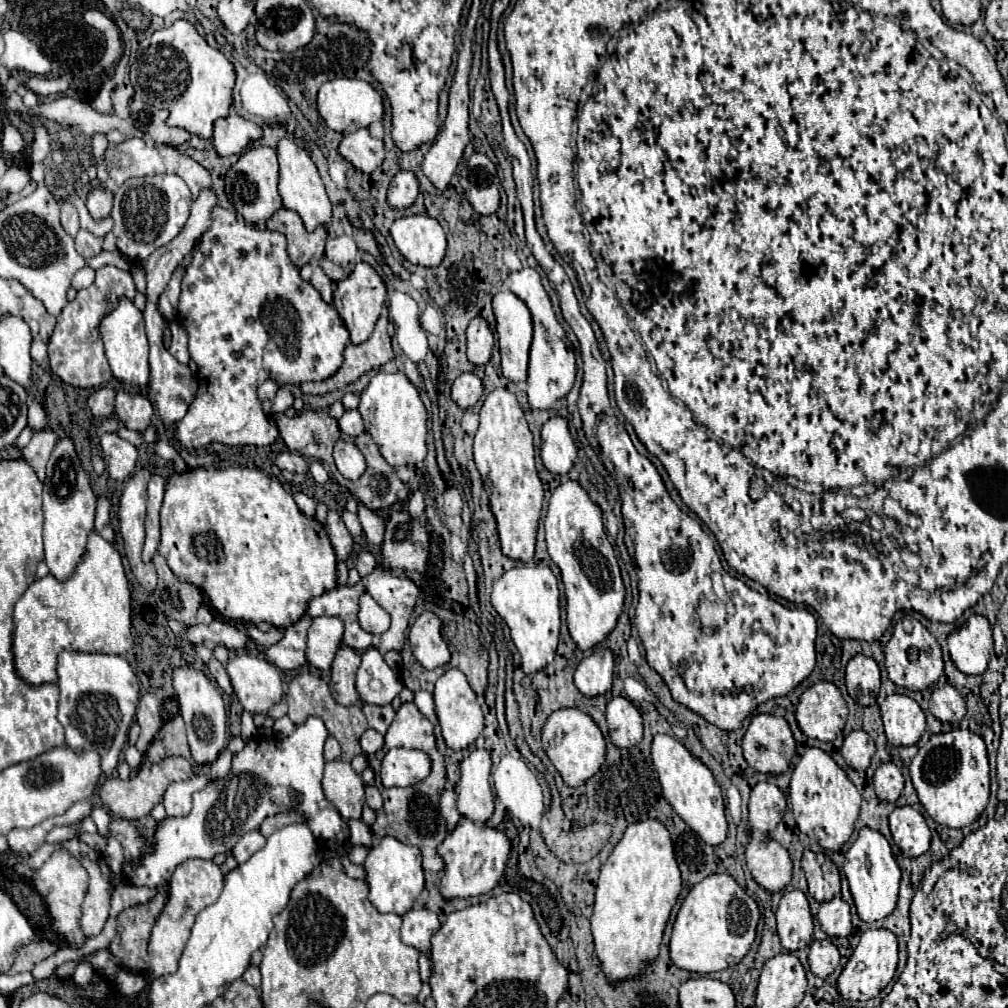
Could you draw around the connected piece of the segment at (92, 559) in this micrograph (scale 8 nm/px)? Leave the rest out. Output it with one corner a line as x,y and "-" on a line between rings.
92,531
88,535
86,551
82,555
82,561
76,565
72,575
64,581
58,581
54,575
46,575
42,579
36,579
26,593
16,601
14,605
14,665
22,679
26,679
32,685
42,683
56,683
56,663
58,655
64,649
70,651
82,651
82,653
116,653
126,655
132,645
132,625
130,625
130,589
128,579
122,567
122,559
118,549
108,543
100,533

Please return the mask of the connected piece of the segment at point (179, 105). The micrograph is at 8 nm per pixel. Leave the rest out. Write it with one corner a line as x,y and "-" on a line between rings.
178,19
140,43
130,79
144,103
170,111
166,123
208,139
214,133
214,121
230,113
236,71
218,49
210,47
206,39
198,35
190,21

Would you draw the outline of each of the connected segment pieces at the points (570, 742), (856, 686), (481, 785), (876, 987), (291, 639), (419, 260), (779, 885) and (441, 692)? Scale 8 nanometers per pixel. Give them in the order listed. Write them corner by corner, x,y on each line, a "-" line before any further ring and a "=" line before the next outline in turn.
580,709
554,711
542,729
542,745
550,761
562,775
564,783
570,787
578,787
586,779
590,779
594,773
598,773
606,759
606,741
600,727
594,723
594,719
588,713
=
854,655
846,665
848,695
860,705
874,705
880,689
880,669
872,657
=
474,749
462,761
462,777
456,783
458,811
474,819
474,823
486,823
494,811
494,795
490,789
492,759
486,749
=
868,929
860,935
860,943
850,955
838,977
838,991
844,999
852,1001
868,1001
876,997
894,977
898,965
898,939
888,929
=
306,613
298,623
288,627
284,637
276,645
264,651
270,663
278,665
284,671
304,667
308,663
306,661
306,639
308,639
310,625
312,625
312,617
=
426,213
398,217
390,227
390,235
402,257
414,265
436,267
444,259
446,233
442,225
=
752,839
746,847
746,867
758,885
768,891
784,889
792,879
792,859
774,839
=
448,669
436,681
434,701
436,701
436,715
438,715
438,721
442,727
442,737
450,749
454,749
454,751
466,749
484,731
484,713
476,701
476,693
468,685
468,679
462,671

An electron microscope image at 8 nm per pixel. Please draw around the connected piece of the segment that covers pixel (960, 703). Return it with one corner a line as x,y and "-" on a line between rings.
946,683
936,691
932,691
930,713
942,723
958,723
966,713
964,697
952,685

